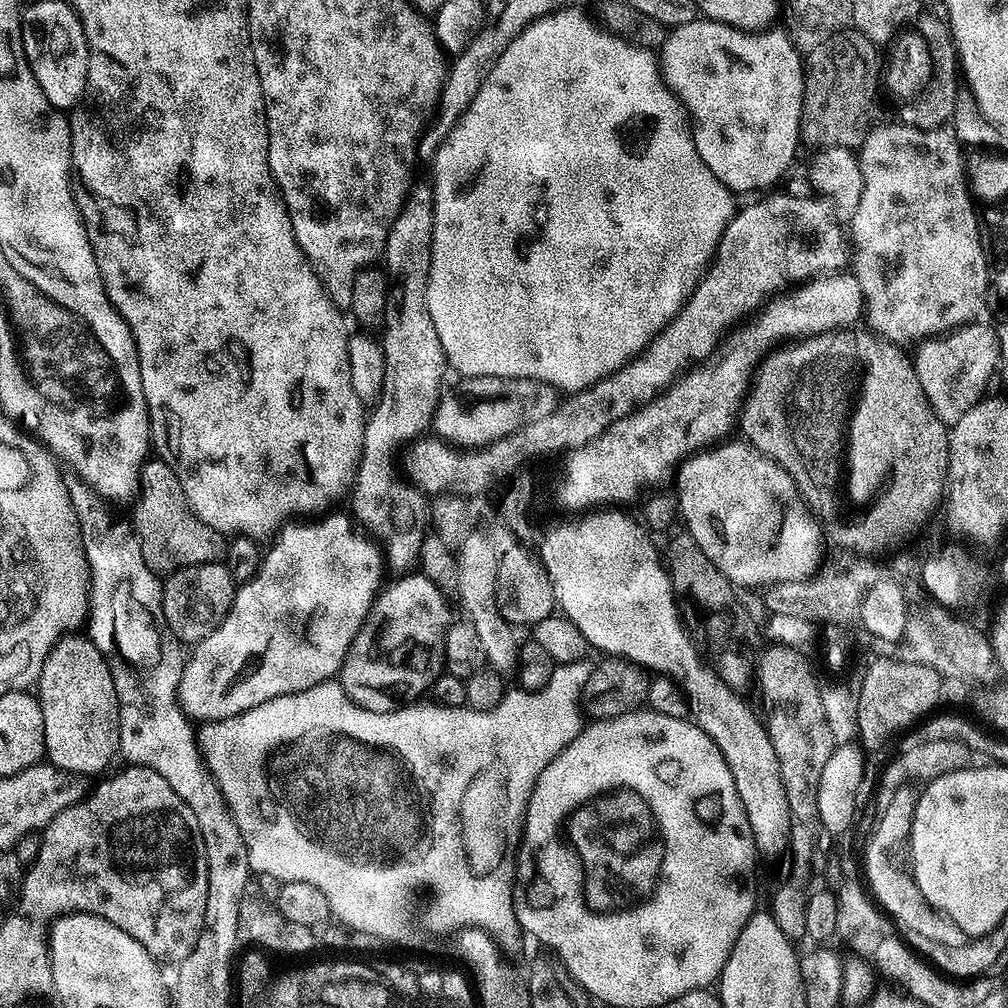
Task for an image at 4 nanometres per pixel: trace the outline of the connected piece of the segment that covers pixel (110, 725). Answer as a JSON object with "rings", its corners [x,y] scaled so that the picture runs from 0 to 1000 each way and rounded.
{"rings":[[[83,629],[63,631],[52,644],[40,666],[38,693],[42,700],[44,717],[44,745],[47,757],[63,766],[90,772],[94,766],[102,767],[111,753],[116,753],[119,741],[119,701],[113,685],[113,673],[105,653]]]}

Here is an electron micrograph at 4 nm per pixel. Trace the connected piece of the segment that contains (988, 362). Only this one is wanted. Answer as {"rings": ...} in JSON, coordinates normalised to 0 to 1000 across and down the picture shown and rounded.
{"rings":[[[980,319],[958,321],[912,338],[910,345],[913,346],[907,349],[909,370],[927,411],[938,423],[948,421],[958,407],[977,396],[979,379],[989,372],[992,348],[987,325]]]}

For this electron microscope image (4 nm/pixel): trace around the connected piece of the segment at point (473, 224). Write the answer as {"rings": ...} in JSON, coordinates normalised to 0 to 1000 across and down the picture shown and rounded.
{"rings":[[[557,6],[541,16],[534,17],[494,58],[490,69],[486,69],[486,77],[478,81],[478,89],[474,89],[474,97],[466,101],[462,113],[450,125],[433,151],[429,165],[431,173],[427,178],[429,195],[431,196],[431,232],[429,233],[429,251],[427,252],[427,276],[423,284],[423,304],[427,308],[427,319],[431,319],[431,327],[435,327],[435,335],[438,339],[438,347],[442,354],[442,361],[445,366],[457,369],[460,375],[470,373],[501,373],[502,375],[530,375],[531,377],[542,378],[553,385],[561,387],[563,390],[576,389],[578,385],[583,385],[587,381],[593,380],[597,374],[609,371],[617,362],[624,357],[634,353],[639,348],[640,343],[663,322],[663,320],[675,311],[675,306],[683,299],[683,294],[688,289],[694,277],[701,270],[706,256],[710,252],[710,245],[720,228],[720,224],[725,220],[732,202],[729,202],[728,191],[725,187],[717,183],[710,174],[696,161],[696,157],[690,148],[688,137],[687,136],[687,120],[683,113],[683,108],[676,102],[674,95],[667,89],[660,72],[657,70],[656,61],[652,53],[646,48],[638,48],[635,44],[628,44],[627,41],[612,35],[611,32],[602,27],[590,24],[581,13],[575,8],[563,8]]]}

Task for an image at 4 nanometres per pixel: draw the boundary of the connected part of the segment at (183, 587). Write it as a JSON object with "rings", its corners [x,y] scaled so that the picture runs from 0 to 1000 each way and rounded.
{"rings":[[[225,559],[192,560],[166,568],[162,576],[161,605],[171,628],[184,641],[193,641],[221,617],[234,592],[235,572],[228,569]]]}

